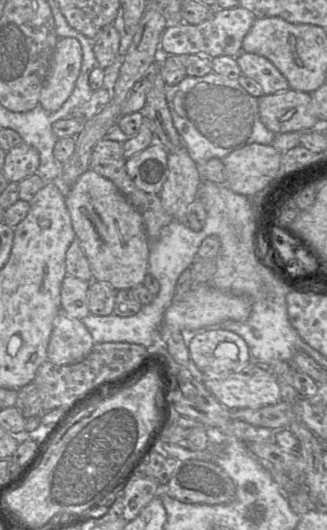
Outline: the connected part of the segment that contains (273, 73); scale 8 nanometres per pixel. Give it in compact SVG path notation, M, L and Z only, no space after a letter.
M240 52L236 61L241 73L255 80L262 88L263 94L272 94L289 89L287 79L264 56Z

